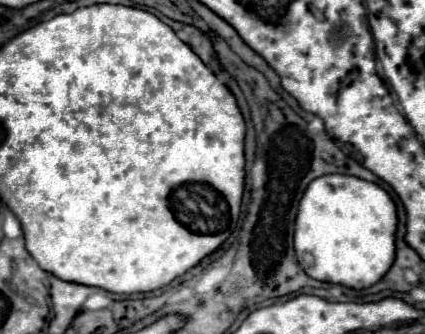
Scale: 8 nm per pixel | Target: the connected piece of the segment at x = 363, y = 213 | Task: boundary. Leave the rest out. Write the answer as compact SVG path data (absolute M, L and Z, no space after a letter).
M352 175L314 179L298 205L294 251L302 269L318 281L364 289L380 281L394 261L396 205L376 183Z

